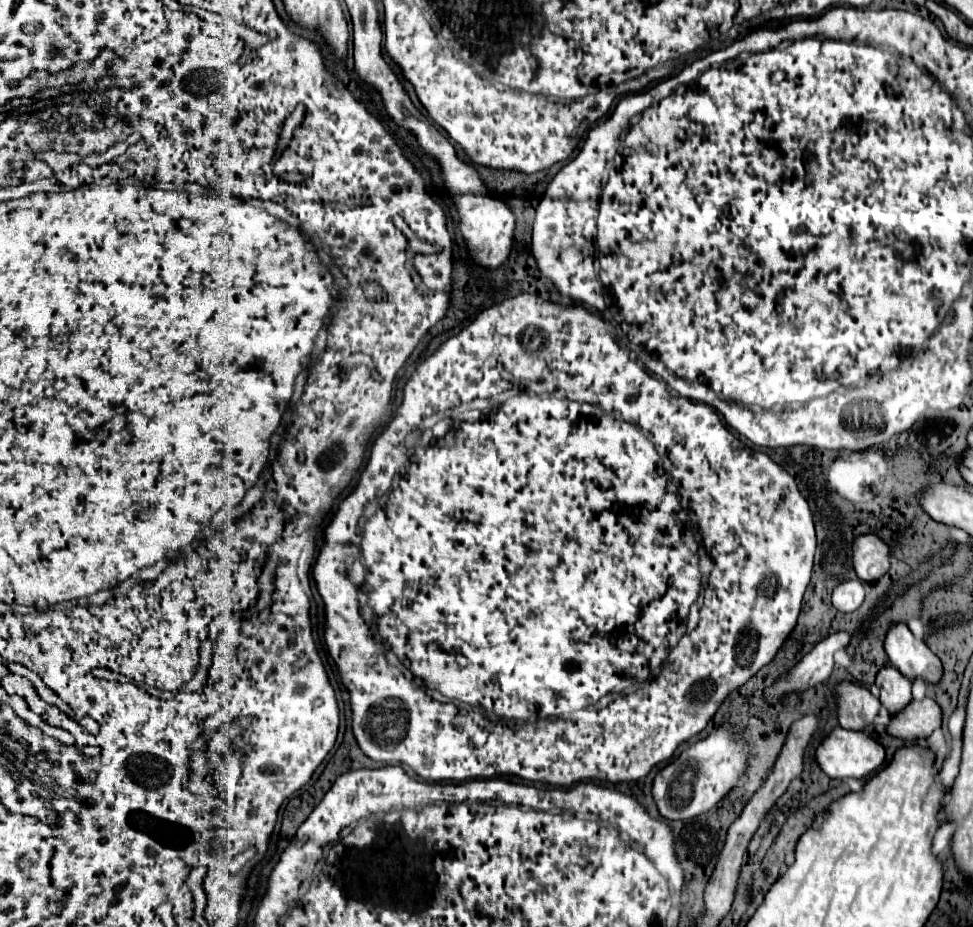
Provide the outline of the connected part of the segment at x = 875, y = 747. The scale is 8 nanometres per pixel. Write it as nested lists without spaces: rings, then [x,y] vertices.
[[[836,728],[816,750],[816,760],[830,778],[864,780],[870,774],[874,774],[876,770],[880,770],[880,766],[884,764],[884,758],[886,758],[886,752],[874,738],[870,738],[862,732],[852,732],[852,730],[844,730],[844,728]]]

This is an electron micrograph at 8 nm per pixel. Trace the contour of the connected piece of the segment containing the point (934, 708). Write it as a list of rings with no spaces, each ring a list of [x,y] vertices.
[[[912,700],[906,710],[892,716],[888,724],[888,732],[896,738],[904,738],[910,742],[926,740],[934,730],[942,726],[942,708],[932,700]]]

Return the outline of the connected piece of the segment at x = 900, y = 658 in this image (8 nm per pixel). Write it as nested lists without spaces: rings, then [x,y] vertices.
[[[896,624],[888,630],[884,640],[890,664],[906,678],[922,678],[930,684],[938,684],[942,678],[940,658],[922,642],[916,640],[906,624]]]

